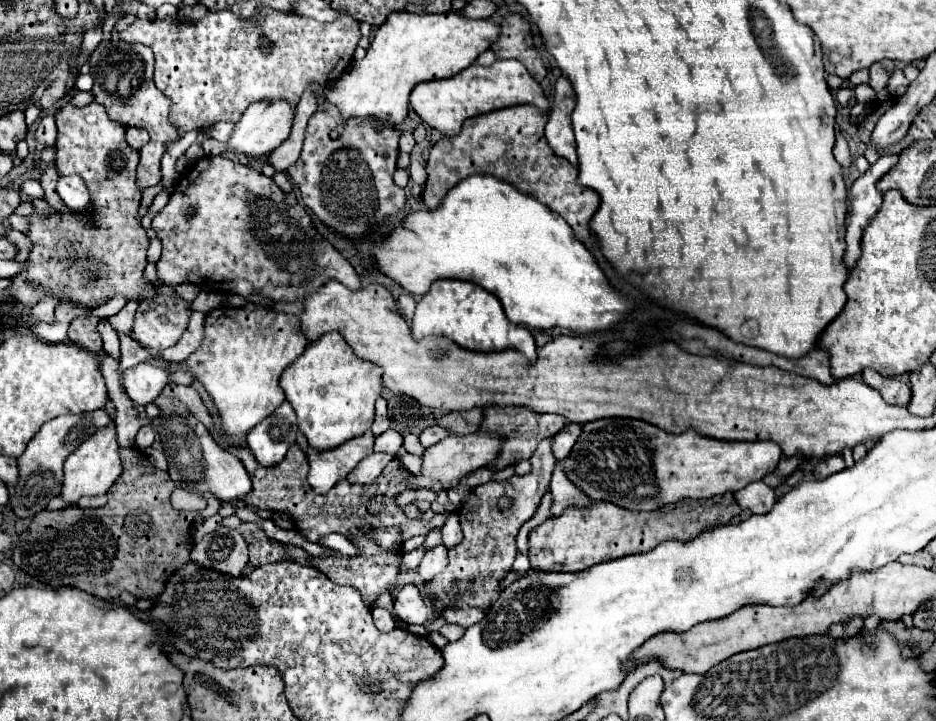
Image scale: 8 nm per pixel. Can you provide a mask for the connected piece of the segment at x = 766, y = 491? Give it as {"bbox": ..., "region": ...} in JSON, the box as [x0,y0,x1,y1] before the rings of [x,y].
{"bbox":[735,482,777,514],"region":[[[753,482],[735,492],[735,500],[741,508],[749,508],[753,514],[767,514],[775,506],[777,496],[775,488],[767,486],[765,482]]]}

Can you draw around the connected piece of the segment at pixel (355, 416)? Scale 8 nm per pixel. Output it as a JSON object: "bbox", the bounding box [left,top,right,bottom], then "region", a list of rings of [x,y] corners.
{"bbox":[281,332,383,450],"region":[[[329,332],[321,336],[317,342],[309,344],[305,352],[285,368],[281,376],[281,388],[287,396],[287,402],[293,406],[297,414],[299,430],[307,436],[309,446],[313,450],[333,450],[333,446],[341,446],[343,442],[367,432],[375,418],[375,400],[381,396],[381,374],[383,370],[373,362],[361,360],[355,356],[351,346],[341,338],[339,332]]]}

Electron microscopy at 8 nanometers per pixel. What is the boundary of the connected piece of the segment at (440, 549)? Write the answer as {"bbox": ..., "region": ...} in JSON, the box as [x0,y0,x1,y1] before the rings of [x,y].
{"bbox":[419,546,447,578],"region":[[[435,546],[433,550],[427,550],[421,564],[419,564],[419,574],[421,578],[435,578],[439,572],[443,572],[447,566],[447,548],[445,546]]]}

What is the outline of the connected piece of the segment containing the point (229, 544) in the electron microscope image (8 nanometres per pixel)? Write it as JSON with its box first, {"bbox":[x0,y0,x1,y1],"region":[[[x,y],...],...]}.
{"bbox":[191,524,249,576],"region":[[[221,524],[215,532],[209,532],[193,546],[191,560],[217,572],[239,576],[249,562],[247,542],[241,536],[243,534],[239,534],[239,530]]]}

